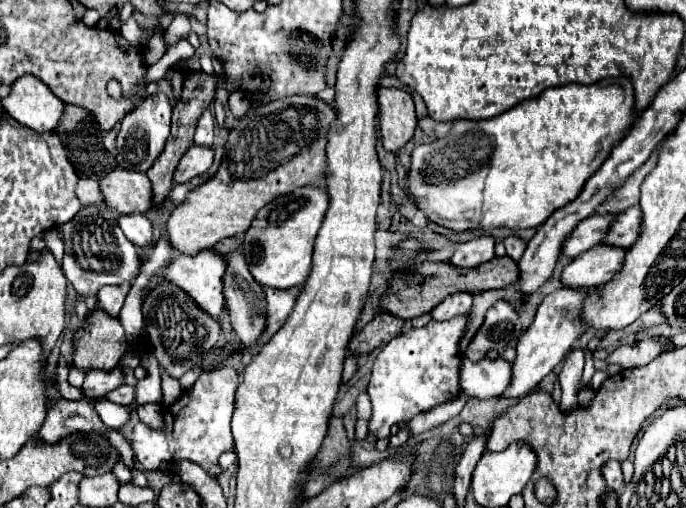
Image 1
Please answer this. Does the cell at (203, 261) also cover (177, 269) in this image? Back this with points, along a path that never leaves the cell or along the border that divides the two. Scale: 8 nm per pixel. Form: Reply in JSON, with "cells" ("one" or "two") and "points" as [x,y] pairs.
{"cells":"one","points":[[190,266]]}

